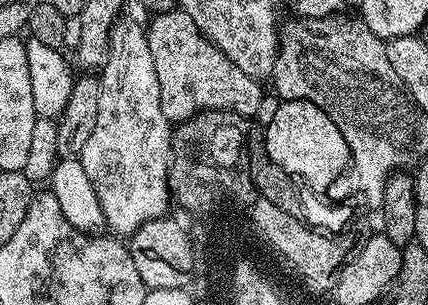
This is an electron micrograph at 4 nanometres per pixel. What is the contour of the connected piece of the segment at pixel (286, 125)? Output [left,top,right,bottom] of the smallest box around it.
[264,101,351,191]

